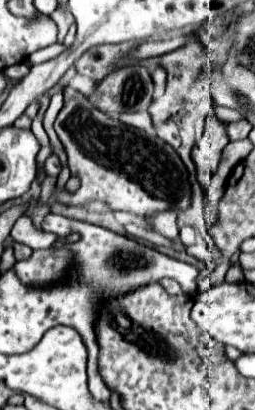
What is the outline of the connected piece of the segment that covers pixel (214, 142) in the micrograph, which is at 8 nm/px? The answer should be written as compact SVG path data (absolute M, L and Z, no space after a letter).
M211 111L205 119L205 133L195 143L195 147L191 151L191 157L193 157L197 171L199 171L199 181L203 185L207 185L211 175L215 173L215 169L219 165L221 151L227 143L229 143L229 139L227 139L227 133L225 133L225 125Z

